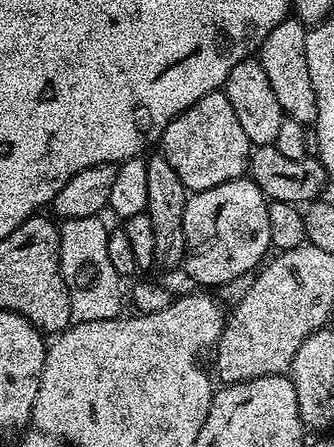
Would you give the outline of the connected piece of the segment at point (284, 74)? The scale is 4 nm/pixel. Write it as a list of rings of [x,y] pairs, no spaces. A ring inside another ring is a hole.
[[[287,16],[263,39],[259,50],[259,60],[271,88],[279,99],[279,107],[286,117],[304,125],[312,126],[317,119],[315,87],[311,83],[311,71],[307,71],[307,26],[298,17]]]

